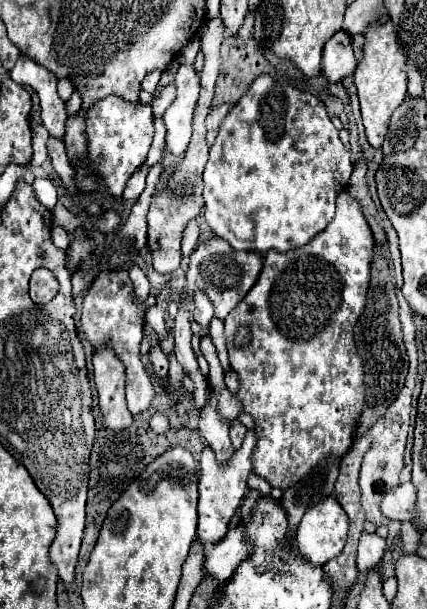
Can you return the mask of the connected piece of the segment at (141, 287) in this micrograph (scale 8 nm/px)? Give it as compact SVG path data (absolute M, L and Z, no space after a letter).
M133 265L129 270L129 277L134 285L134 293L140 303L144 305L145 310L149 309L146 306L146 299L150 295L150 283L146 278L145 273L136 265Z

